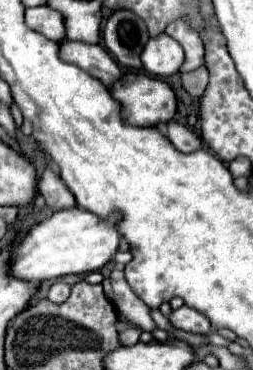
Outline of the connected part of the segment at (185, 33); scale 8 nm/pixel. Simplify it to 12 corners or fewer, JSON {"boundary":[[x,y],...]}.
{"boundary":[[185,20],[171,22],[165,34],[185,50],[179,72],[205,64],[201,38]]}

